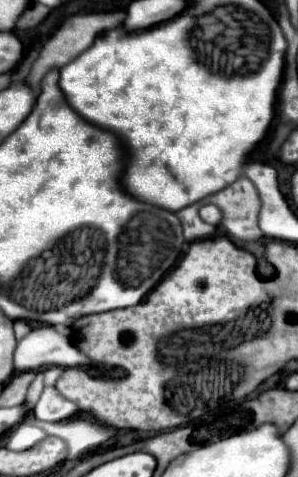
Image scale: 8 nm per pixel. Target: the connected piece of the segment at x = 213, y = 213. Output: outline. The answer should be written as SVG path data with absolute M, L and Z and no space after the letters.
M203 205L203 207L199 209L199 215L201 215L203 221L207 221L207 223L211 223L211 225L221 223L221 211L219 211L219 207L215 207L215 205Z

